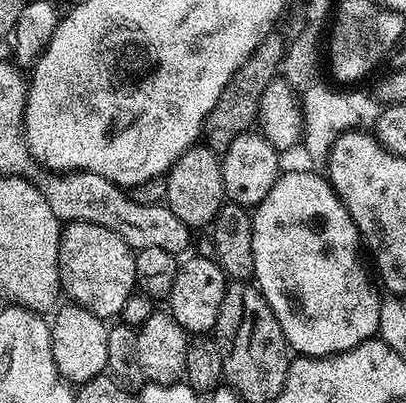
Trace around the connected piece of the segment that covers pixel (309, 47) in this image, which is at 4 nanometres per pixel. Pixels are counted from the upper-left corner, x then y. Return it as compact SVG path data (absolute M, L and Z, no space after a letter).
M302 25L301 30L292 44L287 48L287 56L291 61L299 58L307 60L303 68L305 74L309 77L309 86L301 90L303 99L303 119L304 119L304 137L303 143L313 156L322 156L325 160L327 154L331 151L332 144L336 138L347 130L353 130L357 127L367 128L373 126L377 119L380 118L382 103L372 94L359 91L359 88L351 93L341 92L329 88L322 80L318 64L313 61L317 52L315 47L318 46L322 36L324 39L325 30L322 26Z

